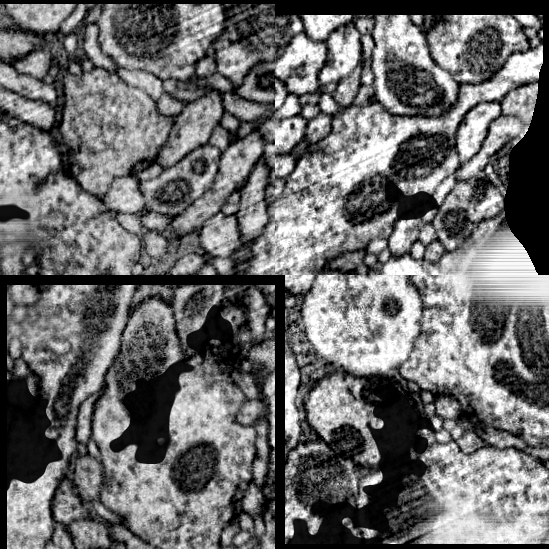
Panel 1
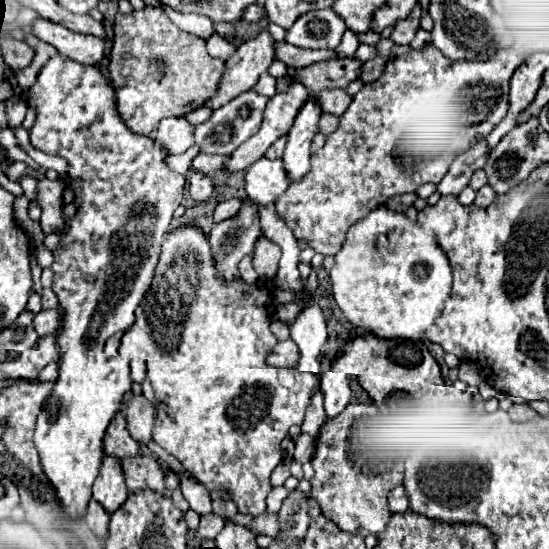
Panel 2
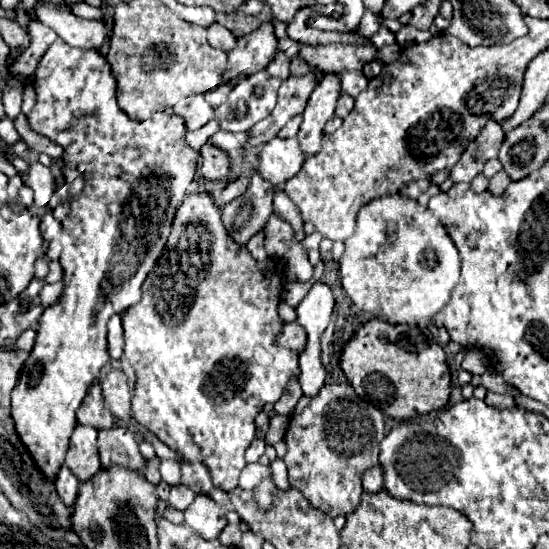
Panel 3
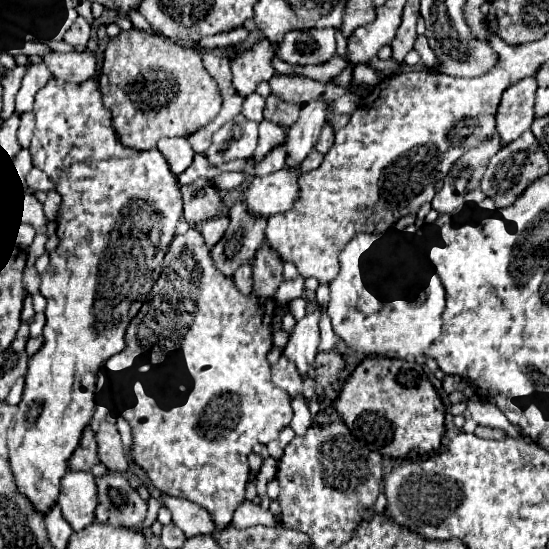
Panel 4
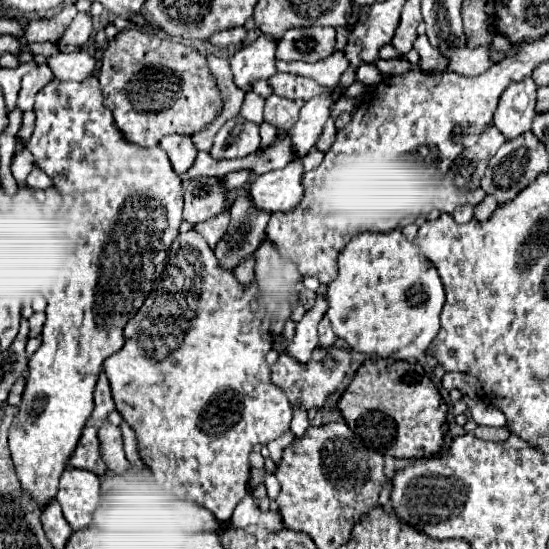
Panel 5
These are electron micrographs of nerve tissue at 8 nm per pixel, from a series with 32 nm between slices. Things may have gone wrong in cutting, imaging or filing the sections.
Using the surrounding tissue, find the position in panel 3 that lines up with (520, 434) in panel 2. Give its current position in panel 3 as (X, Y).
(495, 421)

